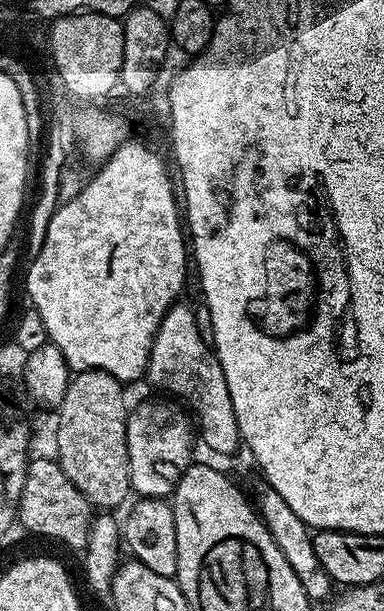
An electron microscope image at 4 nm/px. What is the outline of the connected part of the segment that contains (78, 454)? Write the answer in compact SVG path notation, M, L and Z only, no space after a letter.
M77 371L71 376L65 397L58 406L58 451L60 468L96 509L116 509L130 495L131 473L127 457L127 419L129 404L124 404L124 391L119 379L105 371Z

